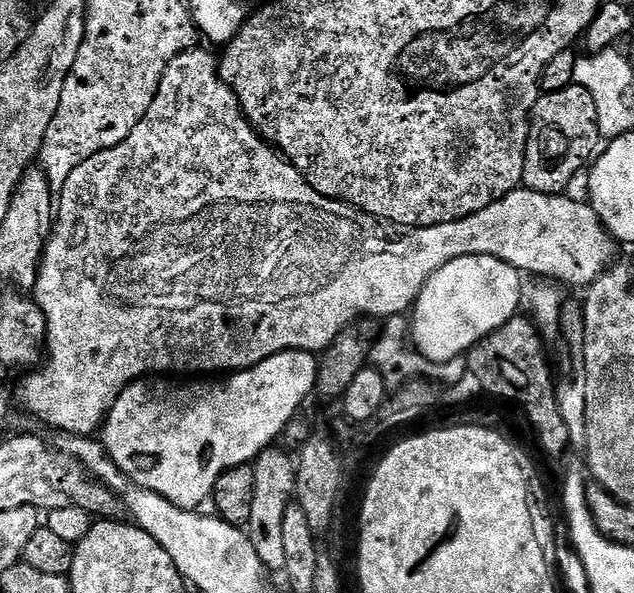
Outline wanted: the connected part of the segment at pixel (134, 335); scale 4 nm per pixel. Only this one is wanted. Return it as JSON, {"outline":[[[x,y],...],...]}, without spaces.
{"outline":[[[193,49],[183,51],[178,57],[174,57],[174,61],[170,61],[170,65],[166,69],[166,73],[160,82],[158,93],[154,97],[154,101],[150,105],[150,109],[146,109],[146,117],[142,117],[142,121],[138,121],[138,125],[134,125],[134,129],[130,133],[130,137],[126,137],[126,141],[122,141],[114,149],[106,149],[102,153],[98,153],[94,157],[90,157],[86,161],[82,161],[82,165],[78,165],[78,169],[74,169],[74,173],[70,173],[70,177],[66,181],[66,185],[58,192],[58,210],[54,215],[52,224],[52,233],[48,237],[48,244],[44,246],[44,256],[40,259],[40,272],[36,278],[36,286],[34,288],[34,298],[36,304],[44,310],[44,316],[48,322],[48,338],[46,340],[46,362],[39,369],[32,369],[27,372],[28,375],[20,383],[20,388],[17,389],[16,395],[20,398],[20,403],[33,415],[36,419],[41,419],[48,427],[53,427],[56,431],[65,431],[65,436],[68,437],[92,437],[103,428],[104,421],[108,417],[108,410],[114,405],[114,401],[126,388],[132,383],[143,380],[147,371],[153,371],[153,376],[164,377],[167,371],[185,371],[185,376],[188,377],[212,377],[217,373],[231,373],[233,371],[244,371],[247,367],[258,365],[262,361],[266,361],[266,357],[274,357],[274,353],[282,353],[283,351],[310,351],[313,353],[322,353],[334,341],[334,337],[338,337],[338,333],[342,333],[342,329],[346,329],[356,319],[365,317],[387,317],[390,315],[404,315],[415,304],[417,297],[422,293],[422,289],[426,285],[426,281],[430,281],[430,277],[438,269],[442,269],[442,265],[446,265],[450,261],[454,261],[458,257],[470,257],[471,255],[489,255],[490,257],[498,257],[498,261],[506,261],[506,265],[510,265],[516,271],[532,275],[546,275],[547,280],[559,281],[564,283],[573,283],[581,289],[587,288],[600,275],[604,274],[609,267],[613,266],[616,255],[616,247],[618,248],[617,240],[613,239],[612,235],[606,228],[604,222],[598,217],[598,213],[592,208],[591,202],[583,201],[579,203],[576,199],[568,199],[567,194],[562,195],[547,195],[546,193],[534,193],[527,189],[517,189],[506,193],[506,197],[502,197],[498,201],[494,201],[490,205],[486,205],[486,209],[482,209],[478,213],[474,213],[470,217],[462,217],[458,221],[450,221],[442,225],[434,225],[433,227],[397,227],[395,223],[389,223],[385,220],[376,218],[375,215],[368,215],[364,211],[357,211],[354,207],[349,207],[347,203],[340,202],[339,199],[331,199],[322,193],[318,193],[313,187],[307,183],[302,177],[302,173],[289,163],[272,144],[267,143],[263,137],[257,132],[255,127],[249,123],[243,111],[240,110],[240,103],[236,99],[234,92],[220,79],[220,64],[217,56],[211,55],[208,51],[200,51],[201,49]]]}

